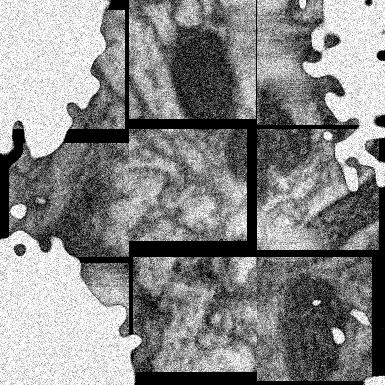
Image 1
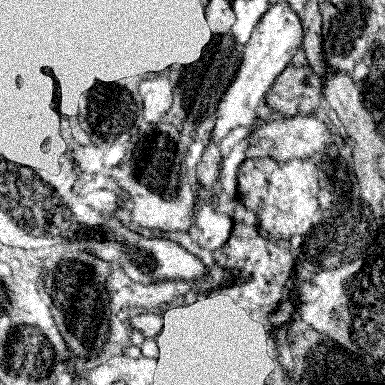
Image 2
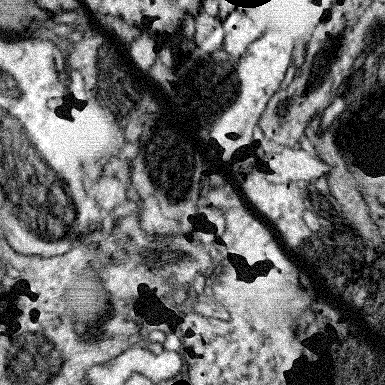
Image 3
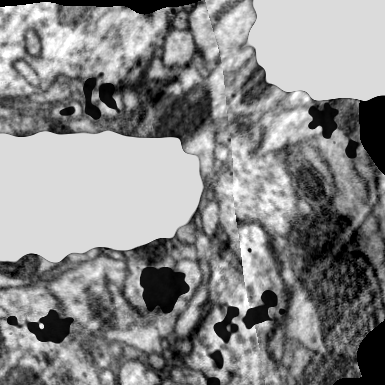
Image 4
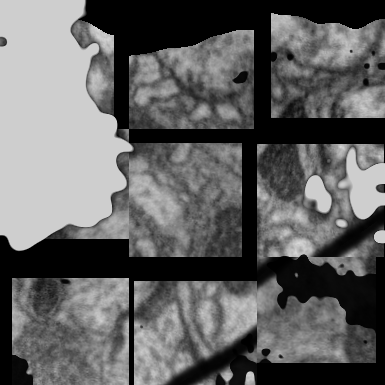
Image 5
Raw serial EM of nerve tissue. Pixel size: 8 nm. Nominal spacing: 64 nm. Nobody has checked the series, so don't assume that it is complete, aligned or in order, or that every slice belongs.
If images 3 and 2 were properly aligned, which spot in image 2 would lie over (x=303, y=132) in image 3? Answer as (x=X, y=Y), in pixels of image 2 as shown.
(x=328, y=101)

